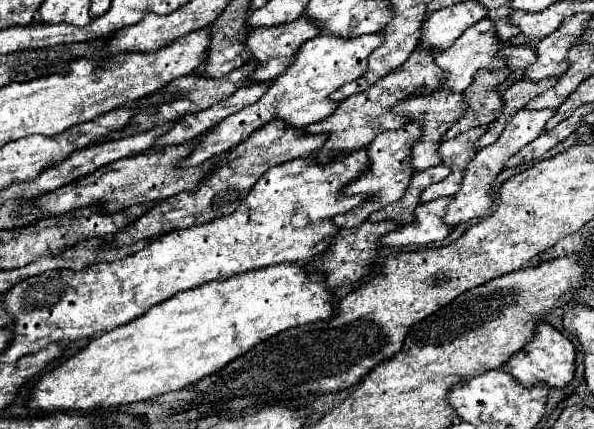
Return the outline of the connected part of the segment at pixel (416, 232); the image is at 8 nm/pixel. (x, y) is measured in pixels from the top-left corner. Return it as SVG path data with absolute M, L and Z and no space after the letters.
M437 198L429 204L419 204L415 208L413 222L379 238L379 246L427 246L431 242L443 240L451 232L451 226L441 222L447 204L447 198Z

